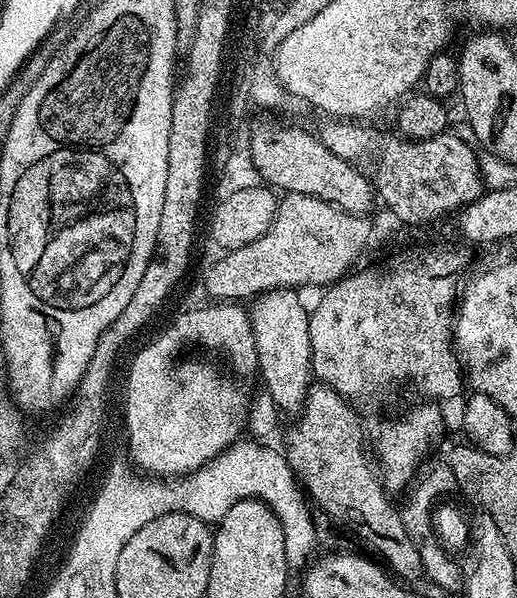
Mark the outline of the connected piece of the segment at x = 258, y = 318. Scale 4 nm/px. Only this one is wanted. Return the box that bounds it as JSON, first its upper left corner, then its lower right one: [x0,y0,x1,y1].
[250,287,313,416]

